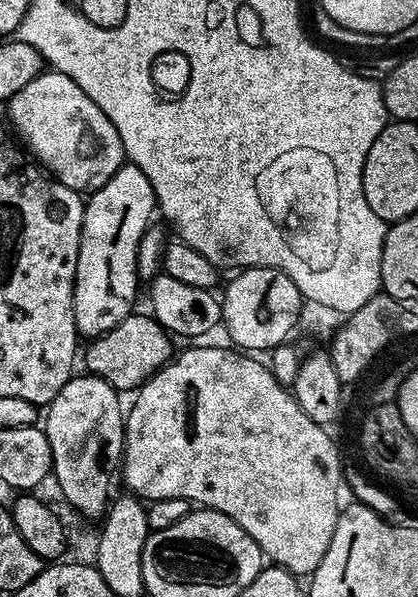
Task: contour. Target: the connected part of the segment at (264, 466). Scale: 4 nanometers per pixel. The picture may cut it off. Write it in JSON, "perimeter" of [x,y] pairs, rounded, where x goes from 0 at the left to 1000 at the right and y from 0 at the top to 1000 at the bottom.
{"perimeter":[[[483,578],[447,580],[455,583],[428,595],[423,590],[404,606],[376,616],[366,631],[352,635],[318,663],[321,677],[313,682],[309,677],[306,693],[297,702],[297,760],[287,771],[287,802],[301,807],[299,821],[342,839],[431,832],[476,851],[536,859],[548,869],[565,871],[608,901],[629,931],[648,945],[677,950],[682,956],[696,956],[715,966],[739,966],[751,961],[766,940],[775,940],[775,926],[785,926],[785,913],[794,906],[794,893],[811,866],[801,844],[804,812],[823,801],[823,789],[818,769],[809,764],[809,749],[789,737],[789,729],[780,724],[787,720],[773,710],[746,705],[746,698],[737,698],[737,692],[718,685],[701,660],[670,638],[660,638],[644,613],[629,603],[627,608],[617,603],[624,600],[548,580],[474,580]]]}

